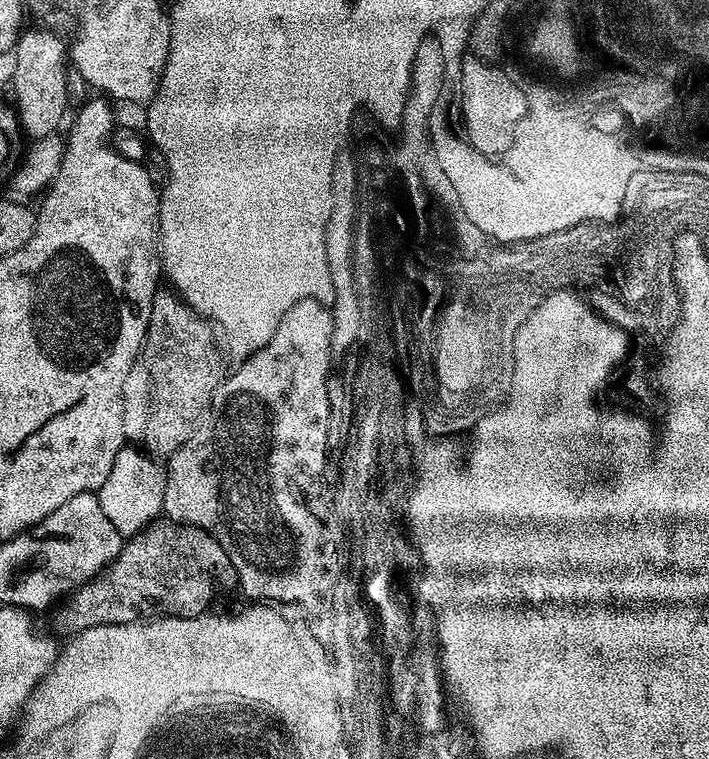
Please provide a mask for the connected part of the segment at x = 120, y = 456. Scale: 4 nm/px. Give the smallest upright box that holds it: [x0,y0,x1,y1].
[97,446,165,538]

